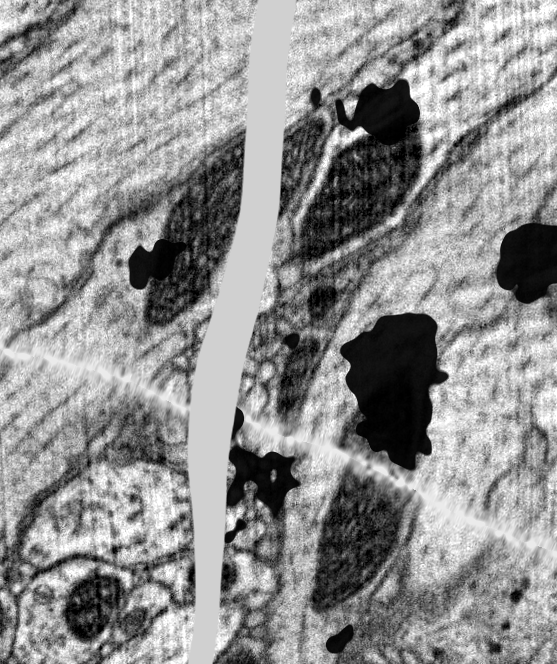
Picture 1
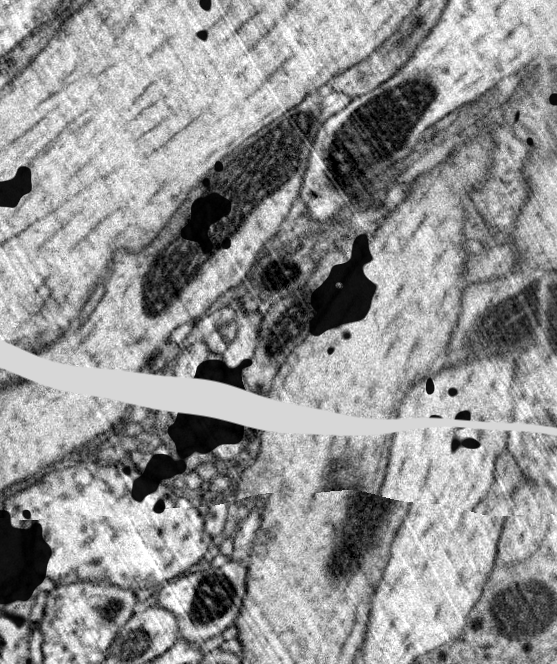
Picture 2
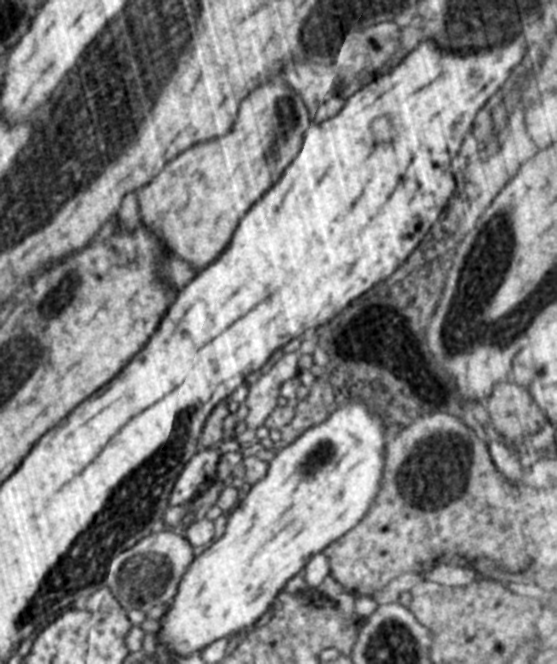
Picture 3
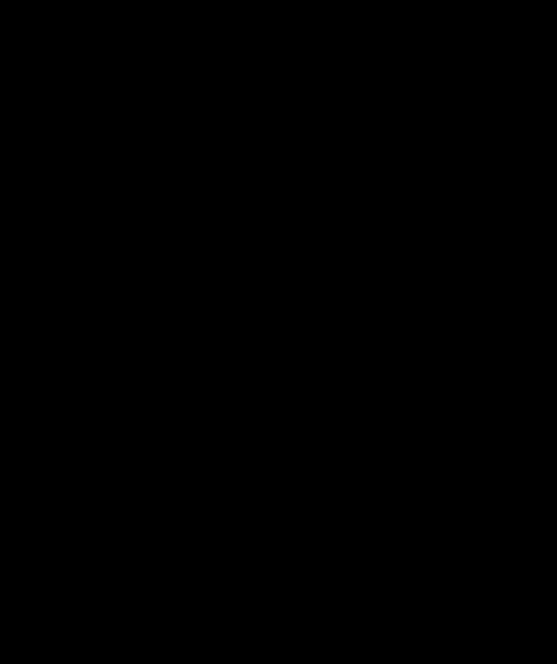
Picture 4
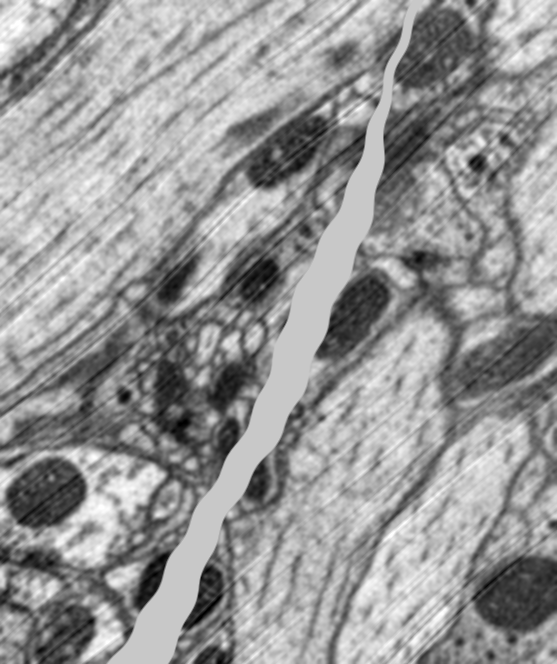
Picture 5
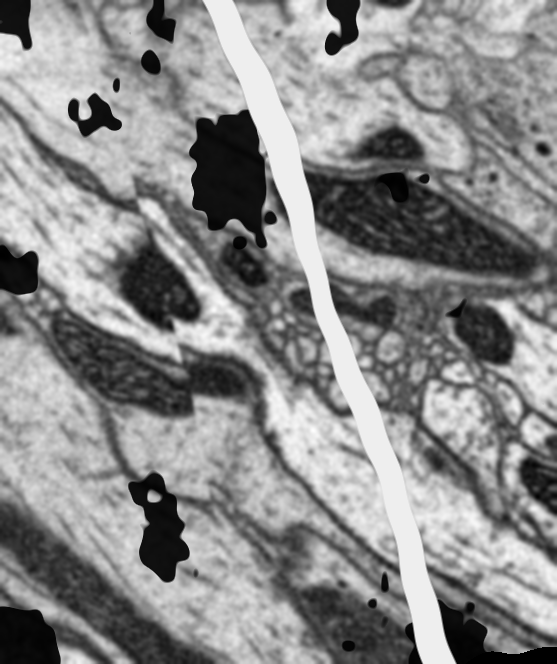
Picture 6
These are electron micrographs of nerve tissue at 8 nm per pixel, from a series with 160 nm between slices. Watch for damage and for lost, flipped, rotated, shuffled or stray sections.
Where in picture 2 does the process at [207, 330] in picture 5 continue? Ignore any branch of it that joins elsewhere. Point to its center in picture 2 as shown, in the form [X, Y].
[194, 360]

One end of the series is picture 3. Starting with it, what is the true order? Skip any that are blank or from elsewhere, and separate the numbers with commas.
3, 6, 1, 2, 5

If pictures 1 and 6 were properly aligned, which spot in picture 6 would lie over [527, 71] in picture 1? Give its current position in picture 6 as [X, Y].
[0, 118]

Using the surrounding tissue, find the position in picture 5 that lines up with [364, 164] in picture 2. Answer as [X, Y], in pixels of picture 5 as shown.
[392, 185]

